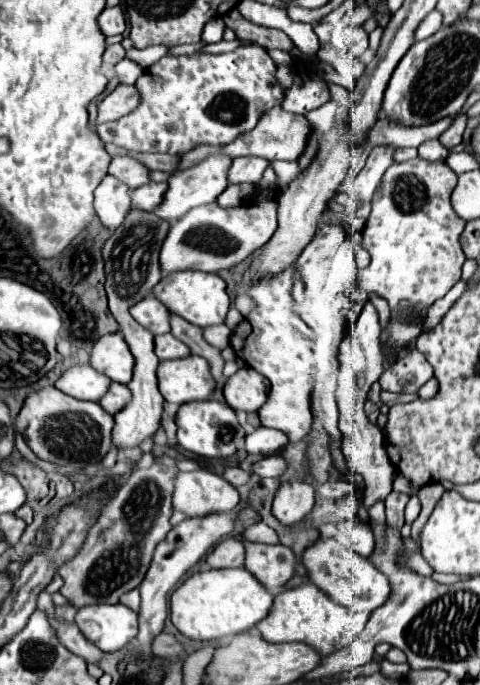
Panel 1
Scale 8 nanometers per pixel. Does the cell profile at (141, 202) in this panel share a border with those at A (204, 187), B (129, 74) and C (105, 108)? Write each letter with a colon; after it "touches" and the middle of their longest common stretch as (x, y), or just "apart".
A: touches (162, 197)
B: apart
C: apart

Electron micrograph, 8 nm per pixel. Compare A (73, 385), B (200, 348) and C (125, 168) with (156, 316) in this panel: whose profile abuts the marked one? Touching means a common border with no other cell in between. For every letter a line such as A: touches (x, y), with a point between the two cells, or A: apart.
A: apart
B: touches (169, 321)
C: apart

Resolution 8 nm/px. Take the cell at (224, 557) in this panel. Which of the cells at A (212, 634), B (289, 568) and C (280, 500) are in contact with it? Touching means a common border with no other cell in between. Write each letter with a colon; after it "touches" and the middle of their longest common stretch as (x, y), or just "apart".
A: touches (225, 567)
B: touches (245, 553)
C: apart

